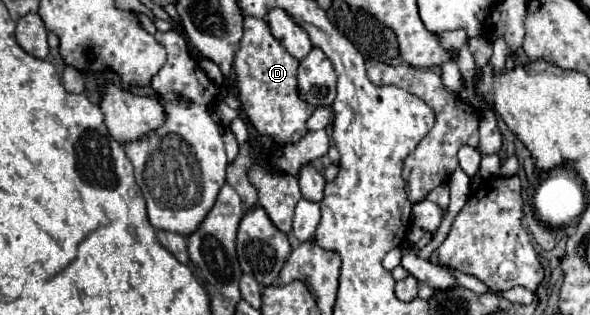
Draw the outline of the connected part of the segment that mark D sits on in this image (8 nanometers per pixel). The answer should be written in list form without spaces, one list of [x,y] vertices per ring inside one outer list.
[[[254,16],[244,18],[244,36],[234,60],[238,98],[254,132],[258,136],[270,134],[276,144],[298,142],[306,134],[306,120],[316,110],[298,96],[298,66],[300,62],[272,36],[266,20]]]

